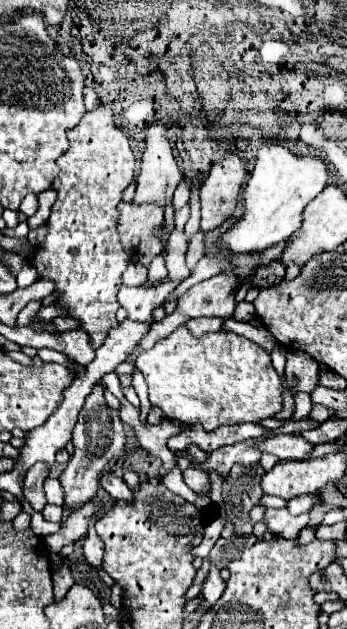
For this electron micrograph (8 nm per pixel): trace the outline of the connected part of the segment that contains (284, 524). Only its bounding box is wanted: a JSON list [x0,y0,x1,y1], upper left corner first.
[264,508,308,540]

